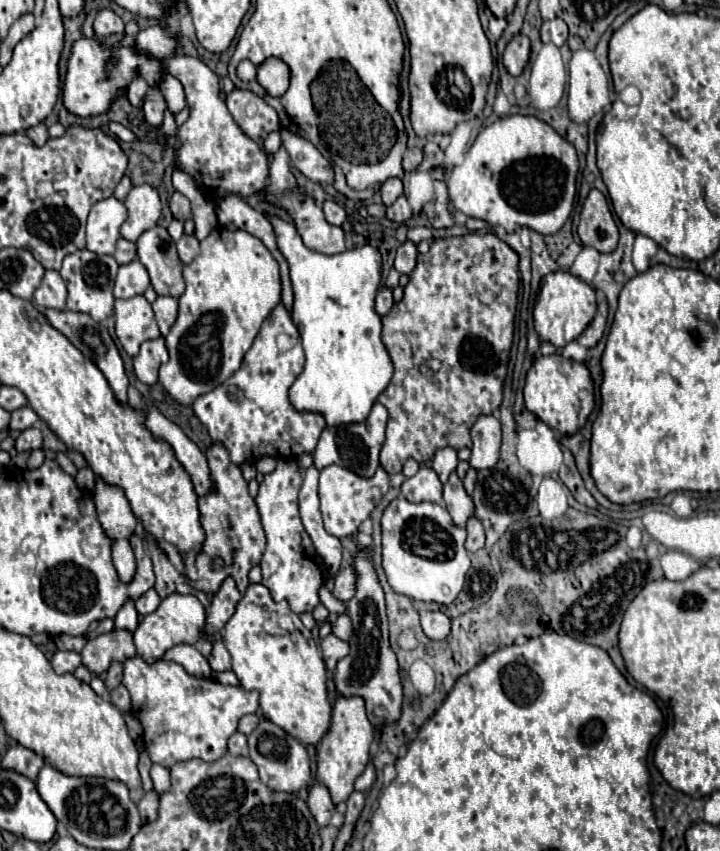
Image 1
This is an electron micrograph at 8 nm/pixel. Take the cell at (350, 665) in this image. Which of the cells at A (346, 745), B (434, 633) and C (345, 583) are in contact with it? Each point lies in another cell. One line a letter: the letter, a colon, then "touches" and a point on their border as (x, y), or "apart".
A: touches (364, 707)
B: apart
C: touches (356, 582)

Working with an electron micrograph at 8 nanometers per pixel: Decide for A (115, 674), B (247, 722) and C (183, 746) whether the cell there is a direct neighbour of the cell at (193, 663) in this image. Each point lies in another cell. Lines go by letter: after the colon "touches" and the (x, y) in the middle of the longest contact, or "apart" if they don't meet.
A: apart
B: apart
C: touches (185, 669)

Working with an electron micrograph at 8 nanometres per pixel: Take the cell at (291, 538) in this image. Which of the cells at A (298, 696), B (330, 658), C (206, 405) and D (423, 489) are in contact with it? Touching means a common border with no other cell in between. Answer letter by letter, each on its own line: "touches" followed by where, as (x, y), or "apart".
A: touches (279, 602)
B: apart
C: touches (286, 459)
D: apart

